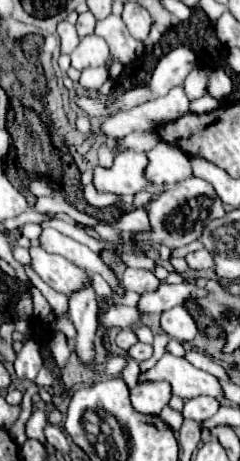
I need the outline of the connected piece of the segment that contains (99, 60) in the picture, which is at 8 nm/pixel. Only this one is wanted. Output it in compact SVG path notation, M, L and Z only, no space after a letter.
M86 35L80 39L78 47L72 51L72 67L84 69L84 67L102 67L110 59L108 45L98 35Z

